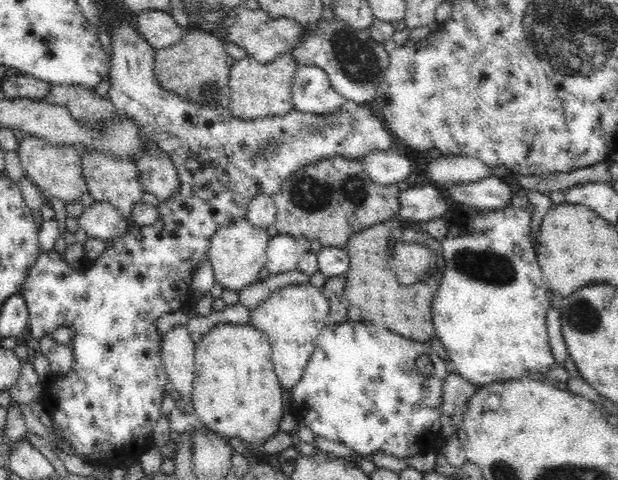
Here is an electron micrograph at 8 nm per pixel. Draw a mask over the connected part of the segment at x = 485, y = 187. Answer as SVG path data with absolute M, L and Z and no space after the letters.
M494 175L475 183L454 183L445 185L445 195L457 202L479 210L498 211L512 201L512 187Z

